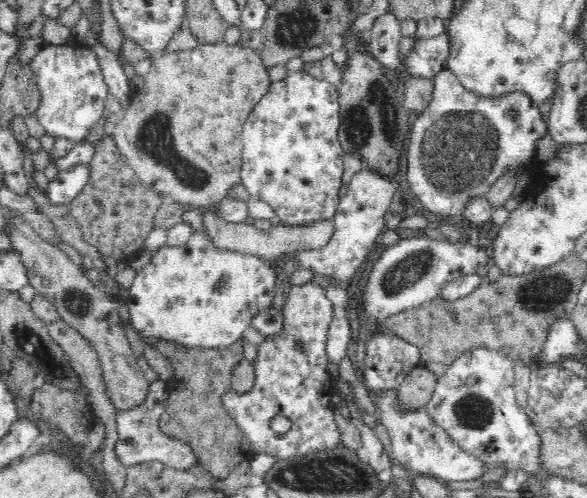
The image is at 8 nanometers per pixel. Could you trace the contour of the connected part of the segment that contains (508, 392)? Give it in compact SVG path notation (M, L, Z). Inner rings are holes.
M470 347L440 374L432 395L427 402L429 416L434 419L451 437L451 441L471 454L481 458L490 469L499 465L505 467L505 476L509 470L523 469L527 476L538 474L538 446L540 446L539 428L525 413L525 408L516 403L514 393L514 363L500 351L490 347Z

